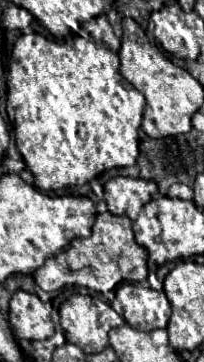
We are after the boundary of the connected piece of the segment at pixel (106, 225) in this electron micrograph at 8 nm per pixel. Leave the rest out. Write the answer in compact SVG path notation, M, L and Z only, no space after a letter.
M104 212L104 214L96 216L90 238L78 238L78 240L74 240L74 248L64 250L54 258L48 258L44 262L44 266L40 266L34 272L34 280L46 292L74 284L74 286L86 286L88 290L106 294L106 292L114 290L120 282L146 280L146 276L148 276L146 262L148 262L148 250L142 248L140 244L136 244L134 232L132 232L132 222L126 216L112 216L110 212Z

